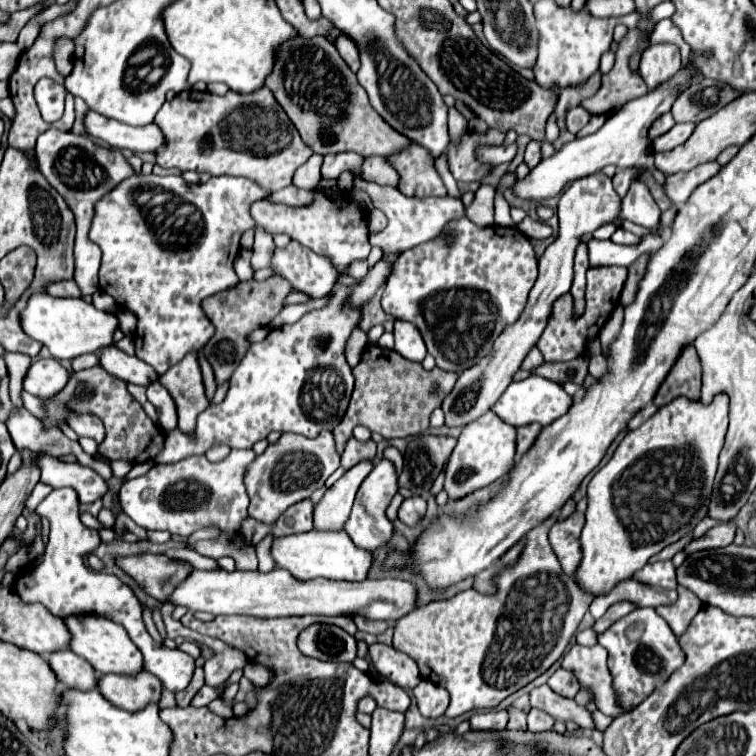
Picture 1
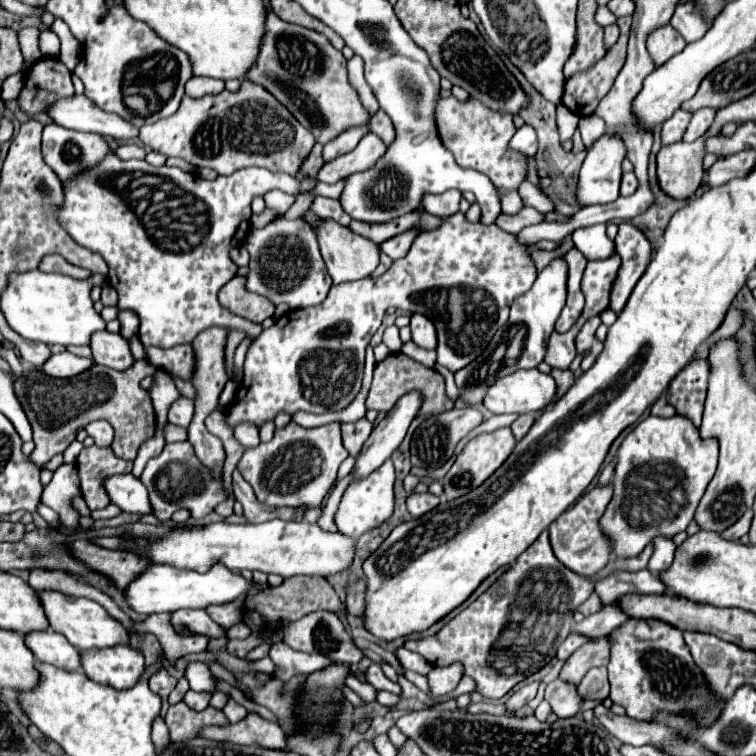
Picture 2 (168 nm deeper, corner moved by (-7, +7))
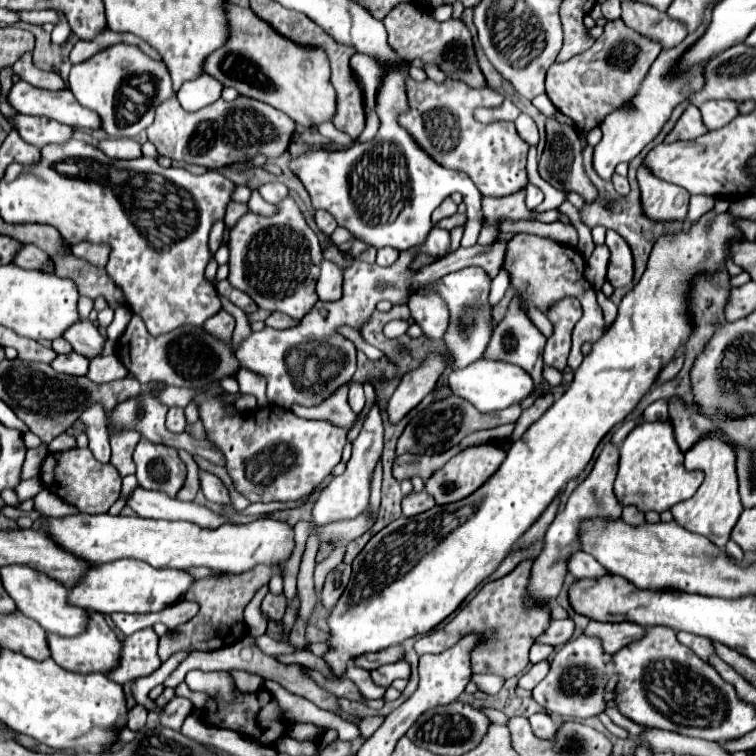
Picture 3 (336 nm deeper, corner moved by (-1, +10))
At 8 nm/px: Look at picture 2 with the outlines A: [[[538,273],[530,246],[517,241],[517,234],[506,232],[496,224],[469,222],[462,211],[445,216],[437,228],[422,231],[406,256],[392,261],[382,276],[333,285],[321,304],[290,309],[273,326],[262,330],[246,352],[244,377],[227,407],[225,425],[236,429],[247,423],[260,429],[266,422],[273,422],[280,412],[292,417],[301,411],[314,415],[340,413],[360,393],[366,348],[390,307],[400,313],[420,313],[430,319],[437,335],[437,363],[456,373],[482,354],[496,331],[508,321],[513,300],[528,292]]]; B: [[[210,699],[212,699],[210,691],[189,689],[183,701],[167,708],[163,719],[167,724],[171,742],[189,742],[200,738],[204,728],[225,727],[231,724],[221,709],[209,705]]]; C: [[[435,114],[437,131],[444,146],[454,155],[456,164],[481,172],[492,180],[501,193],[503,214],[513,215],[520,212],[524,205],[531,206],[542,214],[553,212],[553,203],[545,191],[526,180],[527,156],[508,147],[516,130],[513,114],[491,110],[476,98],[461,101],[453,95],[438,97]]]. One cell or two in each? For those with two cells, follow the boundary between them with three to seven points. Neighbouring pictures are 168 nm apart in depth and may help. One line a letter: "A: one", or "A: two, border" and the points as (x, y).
A: one
B: two, border (182, 702), (193, 710), (202, 709), (209, 705)
C: two, border (525, 180), (516, 189), (520, 199), (525, 204)

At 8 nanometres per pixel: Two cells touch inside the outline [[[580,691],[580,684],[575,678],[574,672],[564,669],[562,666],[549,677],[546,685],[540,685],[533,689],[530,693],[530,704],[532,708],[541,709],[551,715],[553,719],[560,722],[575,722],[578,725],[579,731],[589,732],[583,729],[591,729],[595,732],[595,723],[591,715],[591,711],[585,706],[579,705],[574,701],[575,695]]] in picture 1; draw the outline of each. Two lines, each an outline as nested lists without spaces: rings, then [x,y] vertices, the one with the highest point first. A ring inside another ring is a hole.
[[[562,666],[549,677],[546,685],[555,693],[569,699],[574,699],[580,691],[580,684],[575,678],[574,672],[564,669]]]
[[[540,685],[530,693],[532,708],[541,709],[560,722],[575,722],[579,731],[589,732],[583,729],[591,729],[595,732],[595,723],[591,711],[585,706],[579,705],[574,699],[563,697],[549,688],[549,685]]]

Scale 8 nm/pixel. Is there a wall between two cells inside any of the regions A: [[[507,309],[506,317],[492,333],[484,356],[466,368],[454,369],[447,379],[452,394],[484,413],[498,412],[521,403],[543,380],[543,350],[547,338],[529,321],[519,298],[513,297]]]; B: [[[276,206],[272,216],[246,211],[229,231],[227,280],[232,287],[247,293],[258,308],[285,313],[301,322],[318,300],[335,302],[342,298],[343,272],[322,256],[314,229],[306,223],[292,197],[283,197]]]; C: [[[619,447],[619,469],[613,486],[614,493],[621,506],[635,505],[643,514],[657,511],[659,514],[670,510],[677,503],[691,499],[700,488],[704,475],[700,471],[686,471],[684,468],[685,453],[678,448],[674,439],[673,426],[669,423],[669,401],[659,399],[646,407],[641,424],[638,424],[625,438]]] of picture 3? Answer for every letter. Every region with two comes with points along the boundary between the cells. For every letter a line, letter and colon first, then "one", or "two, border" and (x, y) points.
A: two, border (484, 356), (517, 364), (529, 374), (535, 386)
B: two, border (324, 259), (320, 263), (320, 271), (314, 287), (316, 296), (319, 299)
C: two, border (641, 421), (655, 421), (668, 421)

